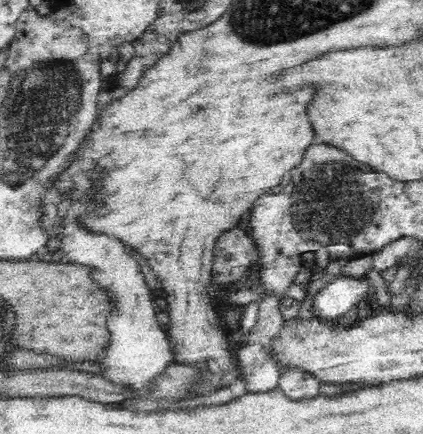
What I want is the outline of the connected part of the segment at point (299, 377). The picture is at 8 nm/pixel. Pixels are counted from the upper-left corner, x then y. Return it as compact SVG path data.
M284 373L280 375L278 388L283 390L283 396L294 402L300 400L314 400L320 394L320 381L314 379L310 373Z

